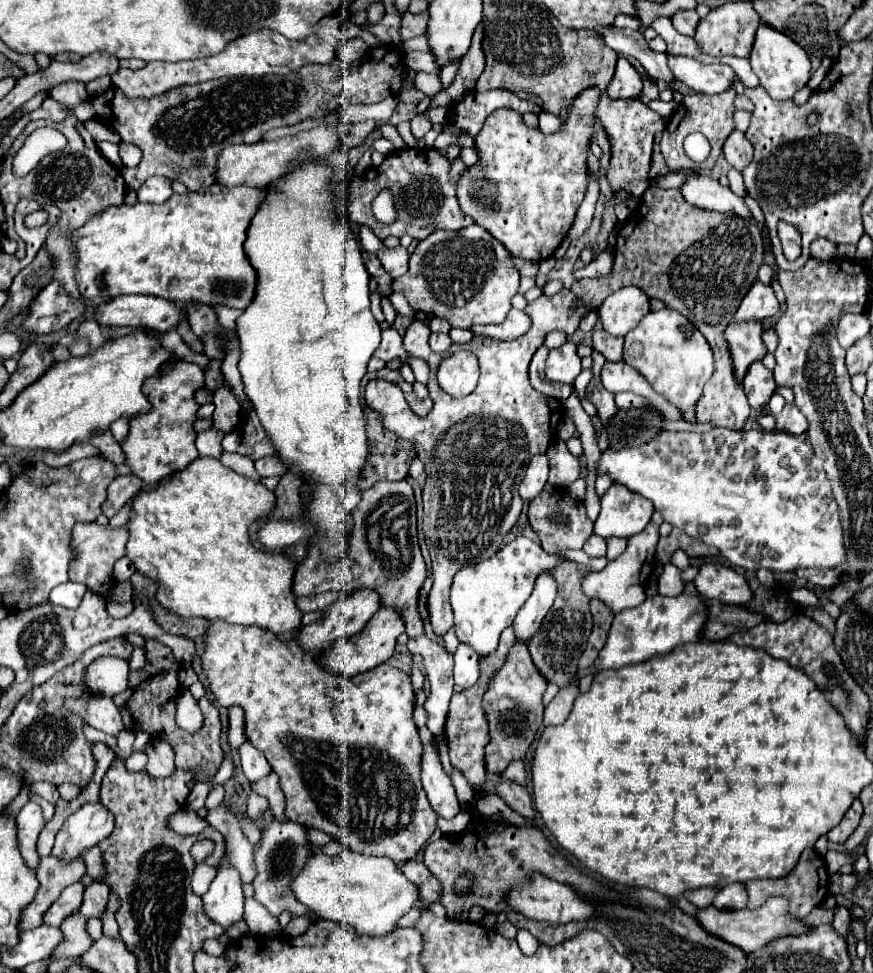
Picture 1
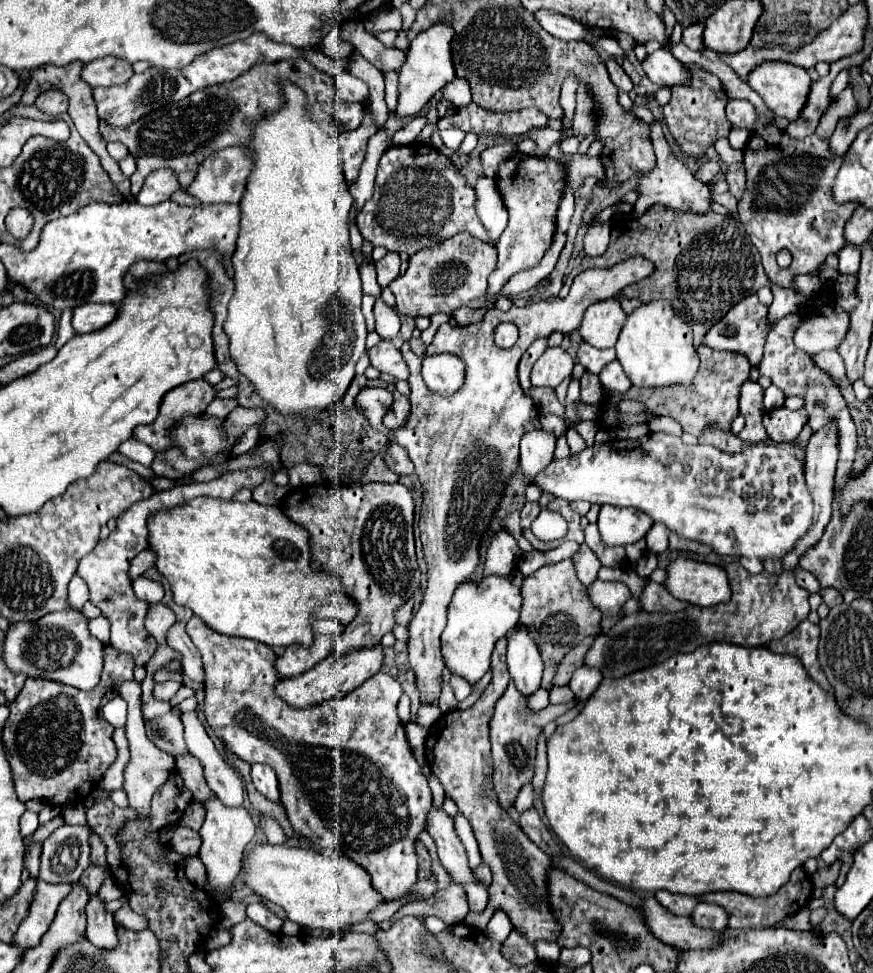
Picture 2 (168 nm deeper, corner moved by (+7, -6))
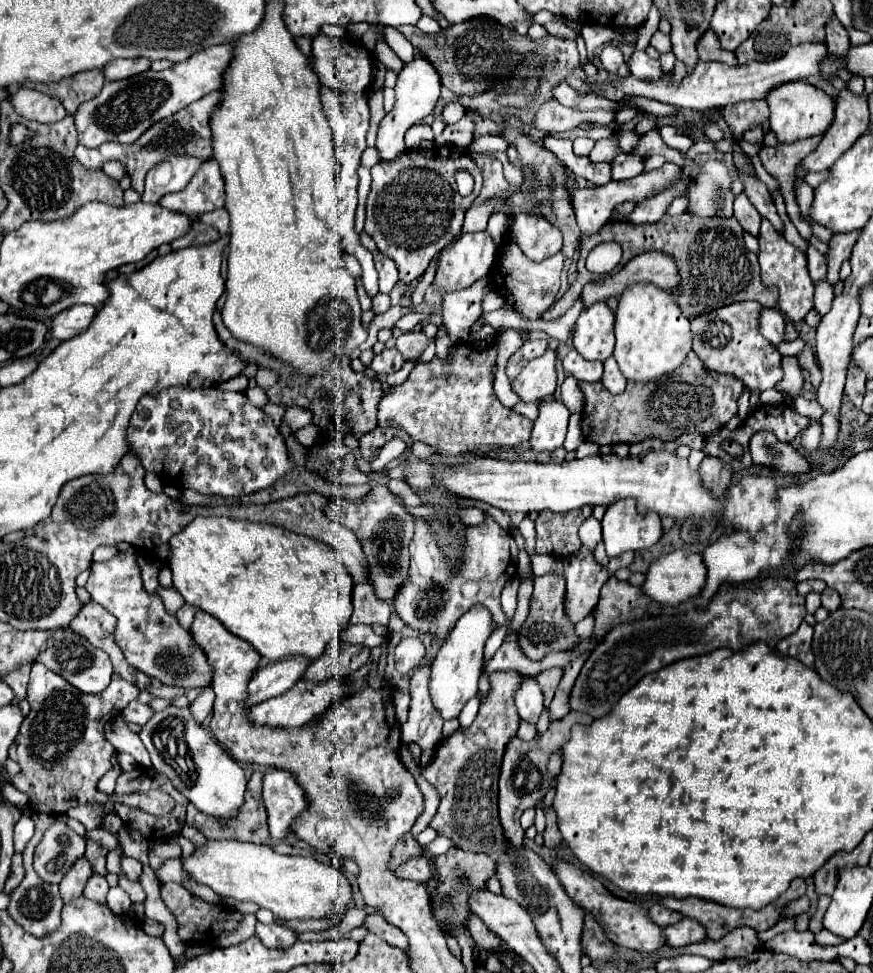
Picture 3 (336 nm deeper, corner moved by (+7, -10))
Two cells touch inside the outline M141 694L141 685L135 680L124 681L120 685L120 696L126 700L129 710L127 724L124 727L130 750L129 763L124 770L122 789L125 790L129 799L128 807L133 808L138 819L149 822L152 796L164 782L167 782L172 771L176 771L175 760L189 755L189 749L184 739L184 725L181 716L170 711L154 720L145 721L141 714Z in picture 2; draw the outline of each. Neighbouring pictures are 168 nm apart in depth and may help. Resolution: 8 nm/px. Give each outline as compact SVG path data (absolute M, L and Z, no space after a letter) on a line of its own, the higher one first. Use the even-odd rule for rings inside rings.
M135 680L124 681L120 685L120 696L128 704L127 724L125 727L126 738L130 750L129 763L124 770L124 783L122 789L125 790L129 799L129 806L133 808L138 819L144 822L150 821L150 806L152 805L152 796L156 790L167 782L172 771L176 771L176 761L172 756L157 748L146 736L145 719L141 714L141 685Z
M170 711L154 720L147 720L145 730L147 739L172 756L172 759L189 755L184 739L184 725L179 714Z

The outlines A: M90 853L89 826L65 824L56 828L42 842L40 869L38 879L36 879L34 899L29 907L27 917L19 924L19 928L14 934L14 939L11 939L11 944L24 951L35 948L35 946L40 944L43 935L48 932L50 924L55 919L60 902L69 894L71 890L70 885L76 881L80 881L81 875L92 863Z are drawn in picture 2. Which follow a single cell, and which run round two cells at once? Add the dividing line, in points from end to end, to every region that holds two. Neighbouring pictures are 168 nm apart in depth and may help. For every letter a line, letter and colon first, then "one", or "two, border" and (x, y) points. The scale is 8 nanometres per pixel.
A: two, border (38, 879), (49, 883), (64, 882), (70, 884)

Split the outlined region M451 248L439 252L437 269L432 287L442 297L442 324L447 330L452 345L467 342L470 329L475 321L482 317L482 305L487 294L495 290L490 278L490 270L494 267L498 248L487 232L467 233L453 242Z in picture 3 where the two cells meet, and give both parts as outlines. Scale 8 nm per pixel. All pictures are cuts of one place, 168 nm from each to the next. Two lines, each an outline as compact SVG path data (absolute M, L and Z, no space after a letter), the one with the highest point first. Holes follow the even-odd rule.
M484 231L467 233L455 240L452 245L447 250L443 249L437 256L437 269L431 286L440 296L463 291L477 280L488 277L498 254L498 248L491 236Z
M488 276L463 291L441 296L442 324L452 345L468 341L470 329L482 317L483 301L492 290L495 290L495 285Z

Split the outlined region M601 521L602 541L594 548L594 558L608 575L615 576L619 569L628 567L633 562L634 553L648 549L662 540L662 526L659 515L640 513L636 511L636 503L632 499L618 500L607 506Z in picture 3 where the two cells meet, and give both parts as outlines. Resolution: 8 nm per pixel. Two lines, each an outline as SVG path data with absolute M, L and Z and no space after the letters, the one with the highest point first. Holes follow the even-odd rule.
M632 499L618 500L610 506L607 506L605 515L601 521L602 542L606 554L611 557L620 556L628 551L642 551L654 546L662 540L662 526L659 515L640 513L636 511L636 503Z
M600 541L595 545L594 548L594 558L600 564L600 567L603 567L604 571L608 572L608 575L615 576L615 573L619 569L628 567L633 562L634 553L633 551L628 551L620 556L611 557L606 554L604 548L604 542Z

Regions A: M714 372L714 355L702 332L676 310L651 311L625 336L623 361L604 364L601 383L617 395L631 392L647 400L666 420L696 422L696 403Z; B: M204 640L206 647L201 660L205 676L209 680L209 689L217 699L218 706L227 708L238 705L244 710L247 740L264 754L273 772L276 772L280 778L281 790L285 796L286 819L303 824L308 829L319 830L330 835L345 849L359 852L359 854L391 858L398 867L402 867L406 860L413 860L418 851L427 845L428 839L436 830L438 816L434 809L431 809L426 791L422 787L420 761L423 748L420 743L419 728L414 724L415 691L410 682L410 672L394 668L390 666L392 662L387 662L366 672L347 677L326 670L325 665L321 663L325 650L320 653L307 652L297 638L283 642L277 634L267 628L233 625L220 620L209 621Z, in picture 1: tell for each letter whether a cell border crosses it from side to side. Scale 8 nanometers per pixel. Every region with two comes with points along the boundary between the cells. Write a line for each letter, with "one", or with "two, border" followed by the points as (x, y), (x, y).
A: two, border (623, 361), (631, 365), (659, 394), (682, 414), (684, 419)
B: one

